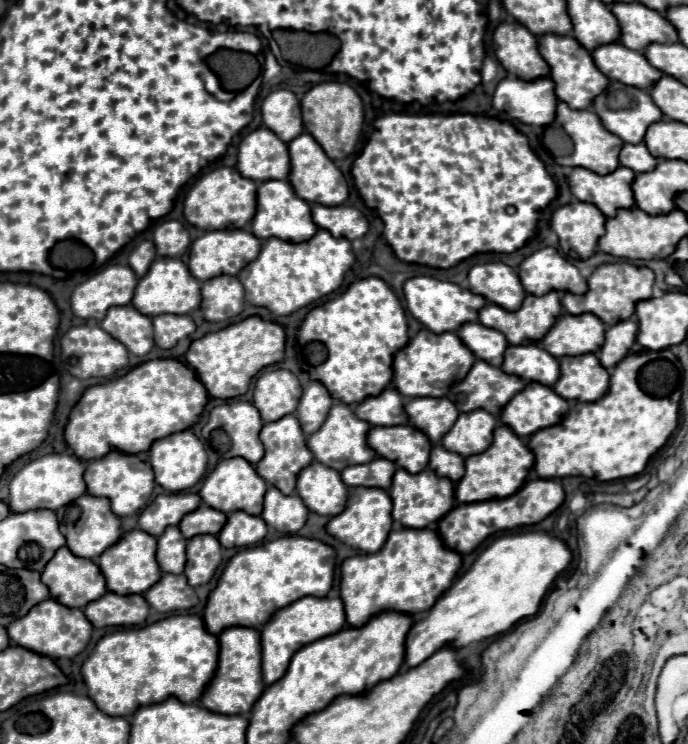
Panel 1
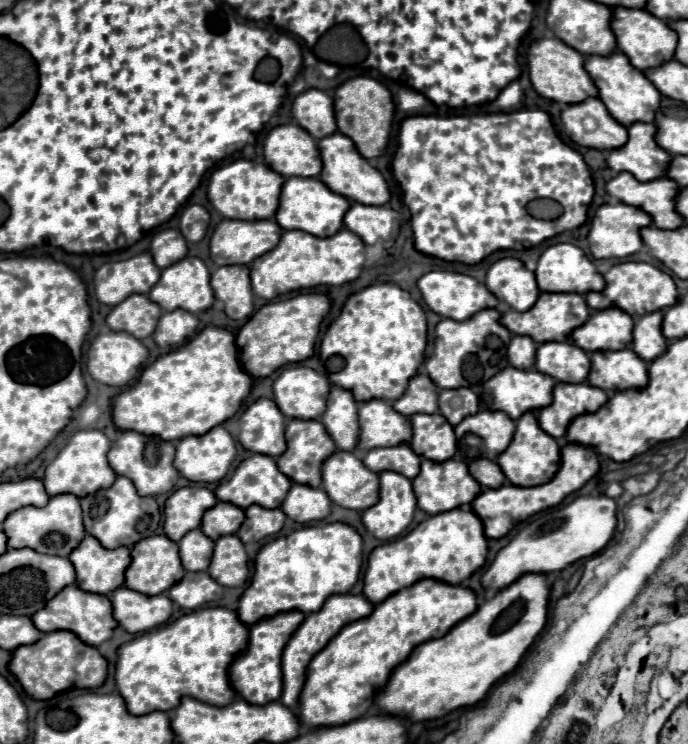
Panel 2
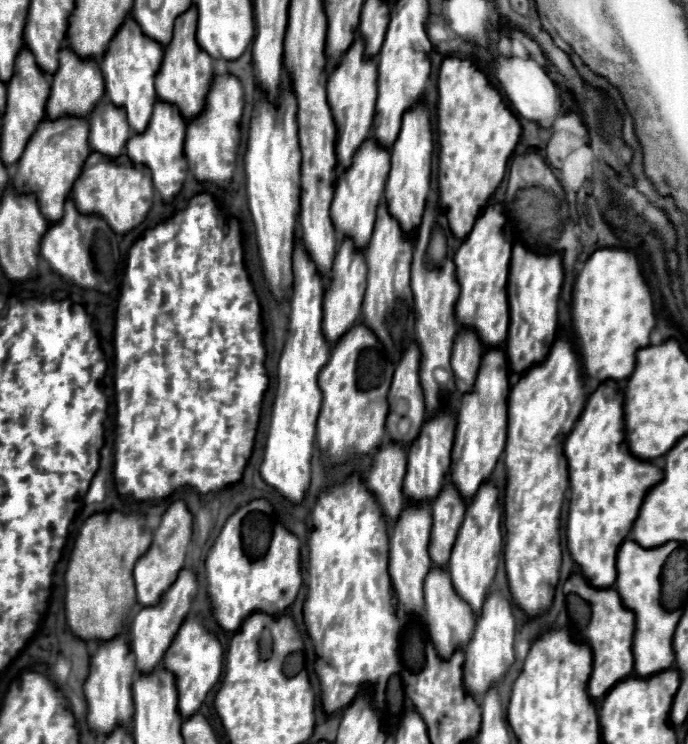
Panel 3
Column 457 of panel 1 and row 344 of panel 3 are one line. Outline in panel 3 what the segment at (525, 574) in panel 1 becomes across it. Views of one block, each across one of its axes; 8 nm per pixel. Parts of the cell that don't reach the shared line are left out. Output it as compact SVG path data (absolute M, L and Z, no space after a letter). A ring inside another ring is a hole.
M602 248L596 250L580 270L572 296L572 322L580 340L580 350L584 358L584 368L590 378L604 380L624 380L636 368L636 352L650 344L650 332L656 326L656 314L652 304L652 294L642 278L642 264L632 250L626 248Z

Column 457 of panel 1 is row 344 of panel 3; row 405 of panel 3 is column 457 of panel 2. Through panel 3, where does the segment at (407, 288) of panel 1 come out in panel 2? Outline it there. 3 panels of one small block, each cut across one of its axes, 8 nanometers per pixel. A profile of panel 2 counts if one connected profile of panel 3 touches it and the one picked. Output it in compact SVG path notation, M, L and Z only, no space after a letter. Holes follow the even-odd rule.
M434 270L424 274L418 280L418 288L422 292L424 302L428 304L428 308L444 318L452 318L452 320L466 320L468 316L476 314L478 310L484 308L496 308L500 302L496 300L496 296L492 296L492 292L488 292L488 288L480 282L476 282L472 276L466 274L458 274L458 272L446 272L446 270Z

